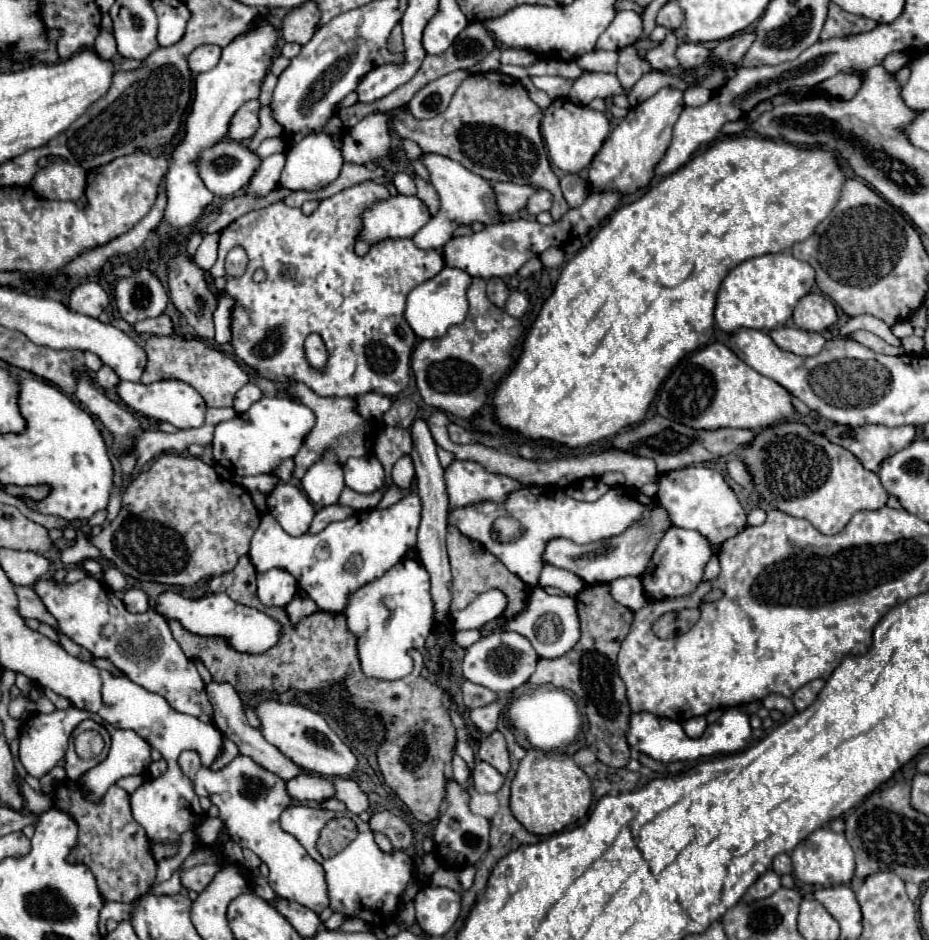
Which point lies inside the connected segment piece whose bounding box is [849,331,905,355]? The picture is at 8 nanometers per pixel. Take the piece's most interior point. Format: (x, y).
(869, 340)

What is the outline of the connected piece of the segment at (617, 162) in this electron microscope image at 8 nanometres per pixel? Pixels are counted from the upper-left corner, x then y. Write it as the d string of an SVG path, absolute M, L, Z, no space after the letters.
M671 87L661 89L653 97L645 99L633 107L627 117L611 131L603 147L589 165L589 183L593 191L619 191L623 197L633 195L645 187L655 177L655 163L663 159L667 147L671 145L673 125L683 111L683 93Z

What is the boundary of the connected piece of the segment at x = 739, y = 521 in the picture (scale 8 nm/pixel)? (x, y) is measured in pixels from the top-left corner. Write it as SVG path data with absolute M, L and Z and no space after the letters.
M703 465L675 469L659 475L657 499L669 511L671 523L675 527L699 531L711 543L711 547L715 547L715 553L729 537L735 537L747 525L747 515L723 475Z

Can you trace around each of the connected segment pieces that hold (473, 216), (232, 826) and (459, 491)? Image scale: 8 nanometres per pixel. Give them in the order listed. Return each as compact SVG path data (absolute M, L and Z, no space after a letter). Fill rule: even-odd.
M423 153L419 159L427 167L429 177L431 177L431 185L437 189L437 193L441 197L441 209L439 209L439 215L431 217L431 221L415 233L413 241L417 247L441 251L443 245L451 239L451 235L459 223L469 225L473 221L479 221L479 223L491 225L491 223L499 221L499 211L495 207L495 195L493 195L489 181L485 181L483 177L465 169L461 163L457 163L449 157L443 157L443 155Z
M185 751L179 756L179 767L191 779L195 793L199 797L209 797L211 803L219 807L221 819L231 839L237 845L251 849L253 853L259 855L263 863L267 863L269 885L277 895L289 901L297 901L315 913L321 913L329 905L323 867L307 855L303 845L293 835L285 833L279 827L279 815L283 813L285 807L291 805L291 797L285 791L283 779L279 779L273 773L267 775L267 769L263 769L261 765L257 765L245 755L235 757L221 771L211 771L201 765L200 757L195 751ZM257 781L259 781L259 789L257 789ZM269 789L273 789L273 797L267 799Z
M457 459L445 469L445 481L451 509L479 503L483 499L501 503L507 493L521 487L519 481L507 475L487 473L479 463Z

